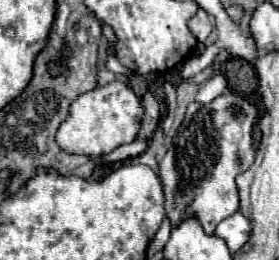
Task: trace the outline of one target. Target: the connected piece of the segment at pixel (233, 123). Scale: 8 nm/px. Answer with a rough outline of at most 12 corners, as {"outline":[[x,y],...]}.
{"outline":[[190,103],[160,163],[166,215],[206,233],[238,211],[260,109]]}

